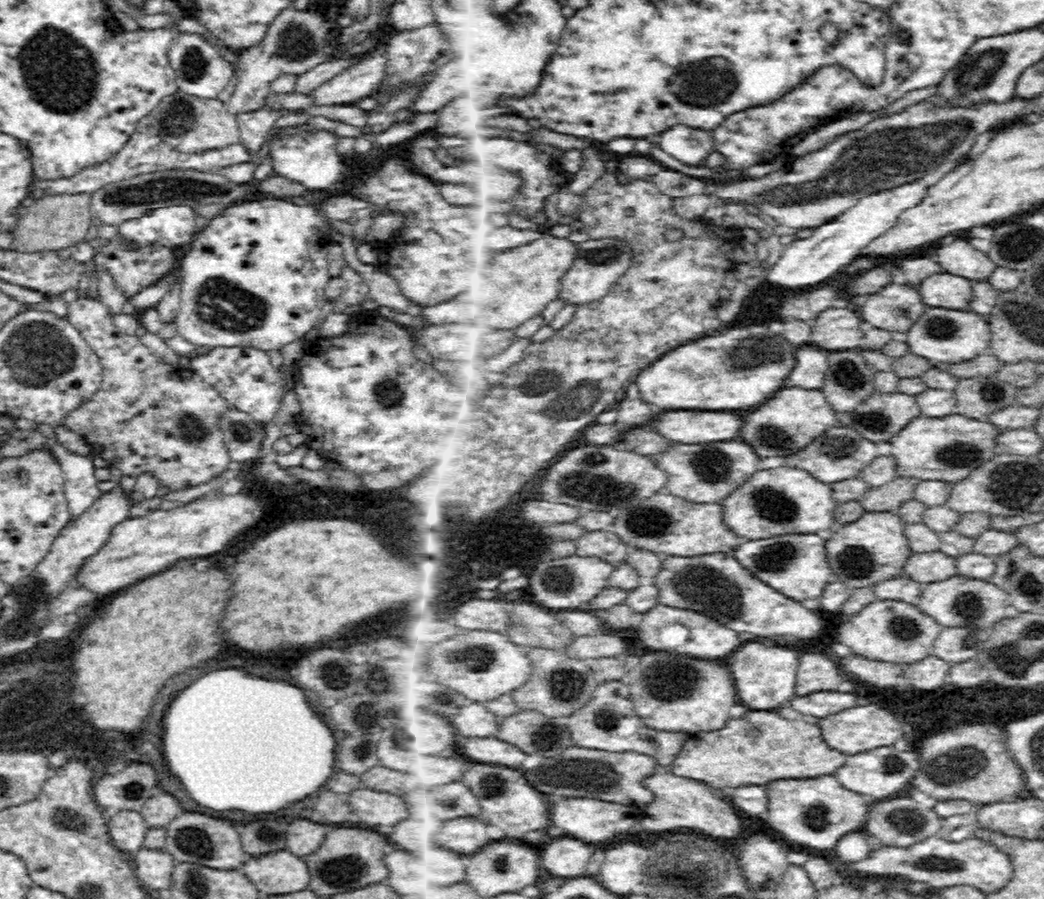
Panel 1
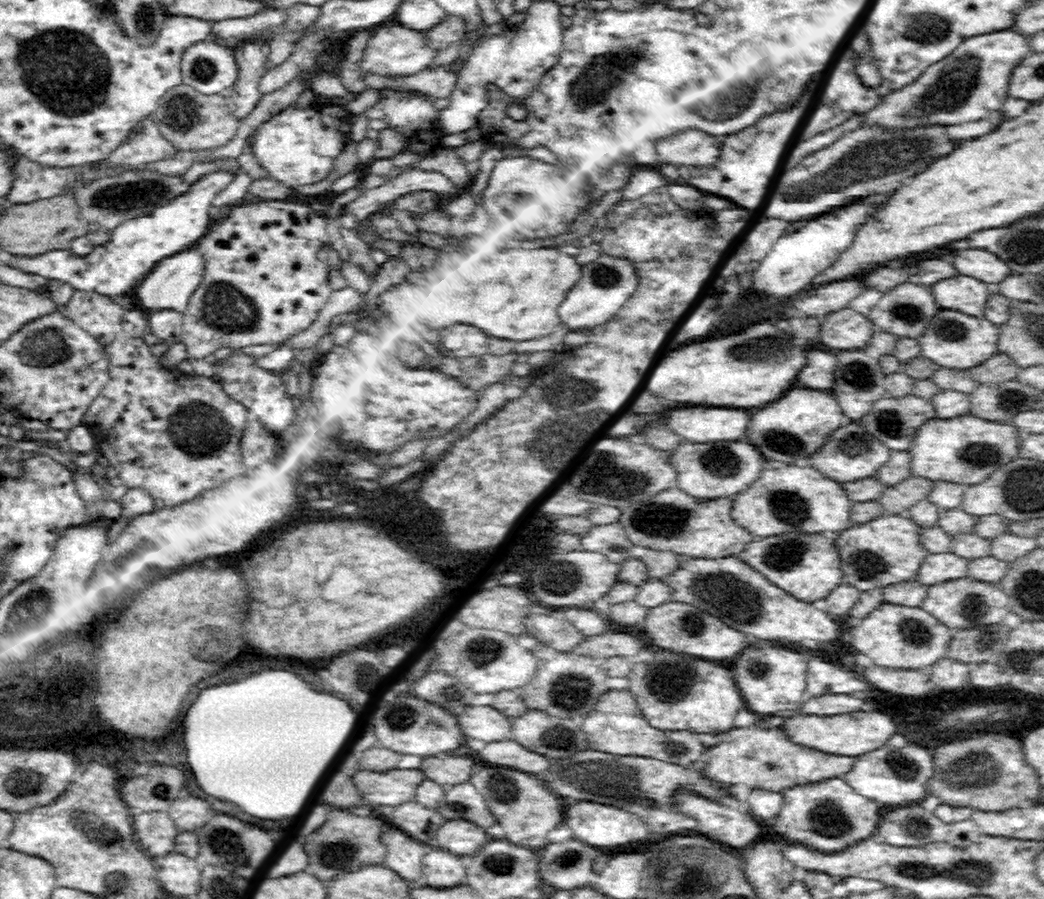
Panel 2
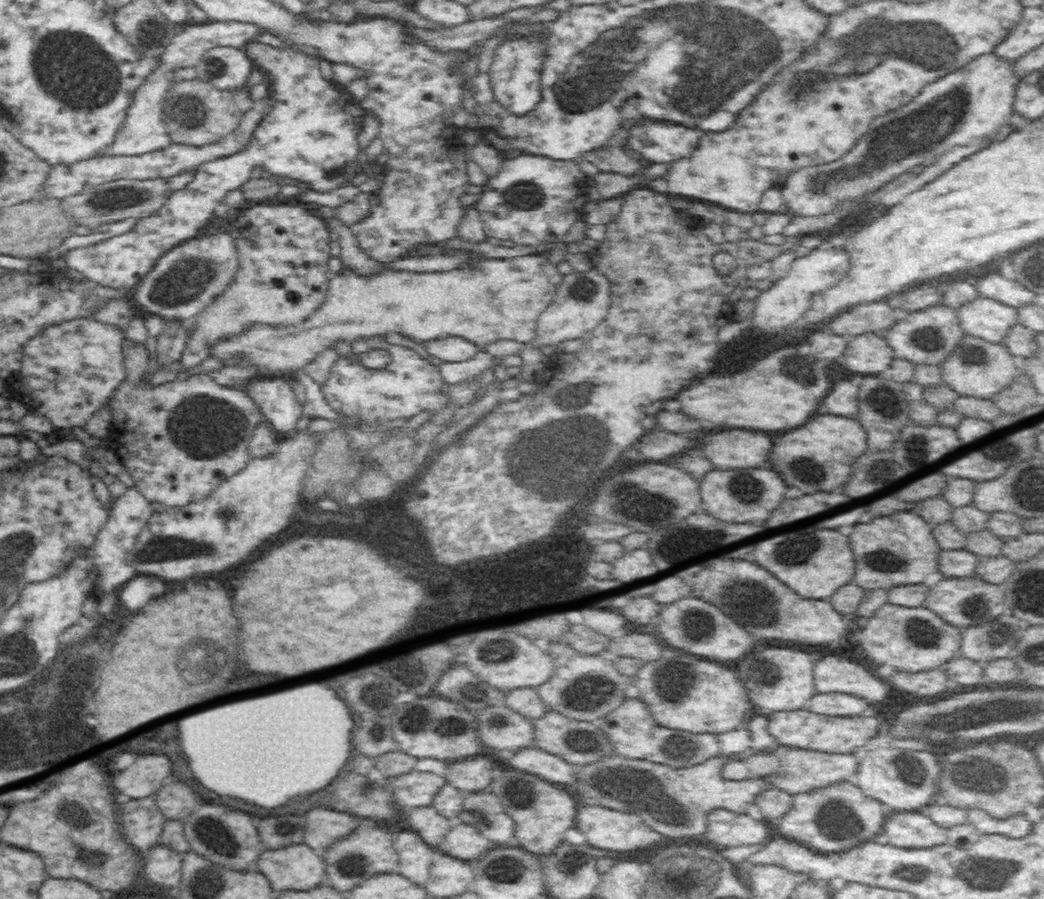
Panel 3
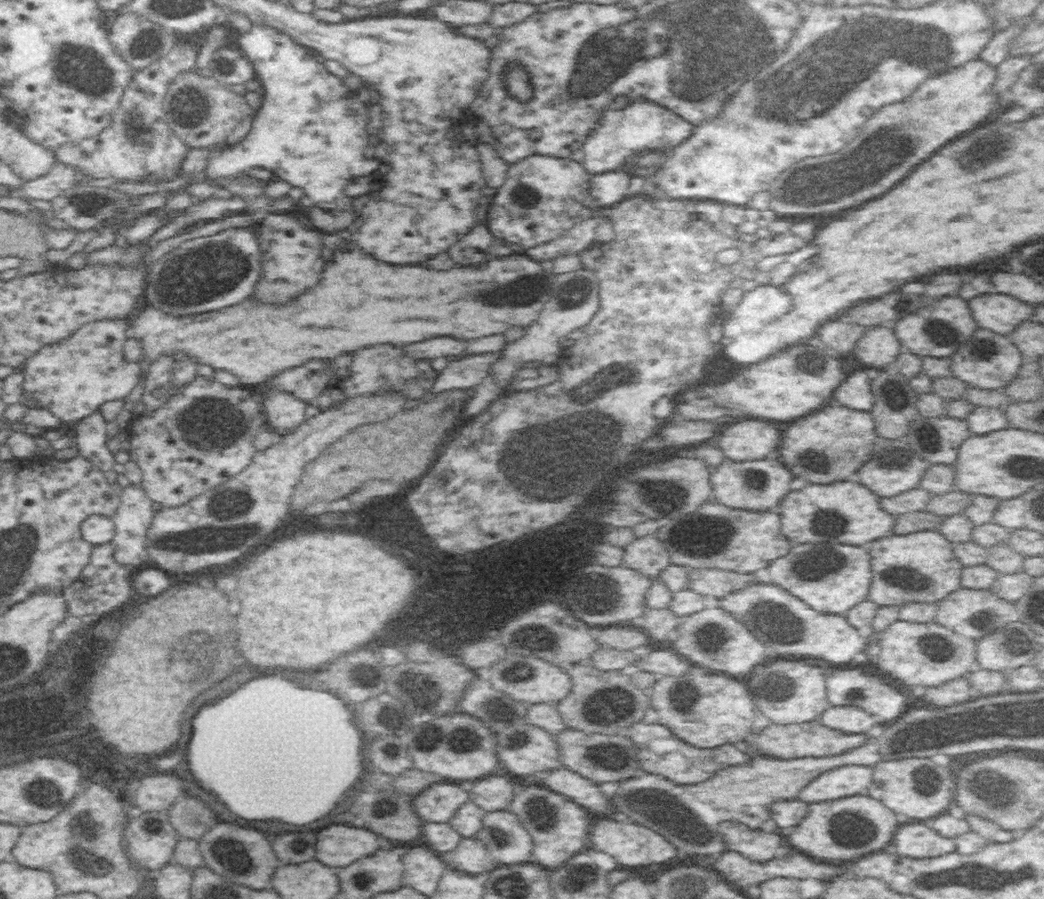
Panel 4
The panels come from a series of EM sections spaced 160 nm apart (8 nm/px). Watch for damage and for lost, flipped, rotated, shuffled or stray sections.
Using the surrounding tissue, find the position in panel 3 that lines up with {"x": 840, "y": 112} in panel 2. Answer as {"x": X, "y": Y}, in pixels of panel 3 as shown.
{"x": 852, "y": 131}

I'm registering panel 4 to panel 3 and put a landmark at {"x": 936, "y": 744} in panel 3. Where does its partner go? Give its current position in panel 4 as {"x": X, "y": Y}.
{"x": 939, "y": 752}

